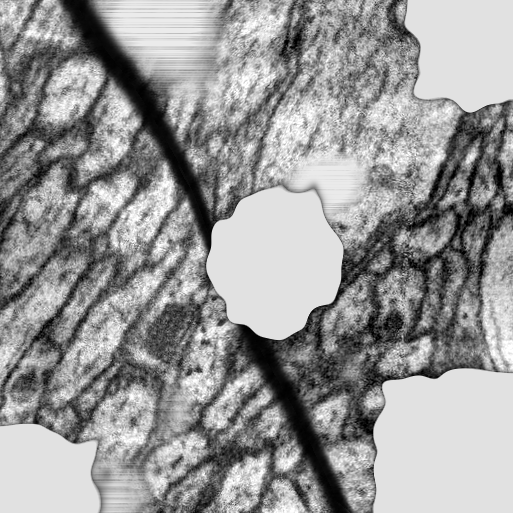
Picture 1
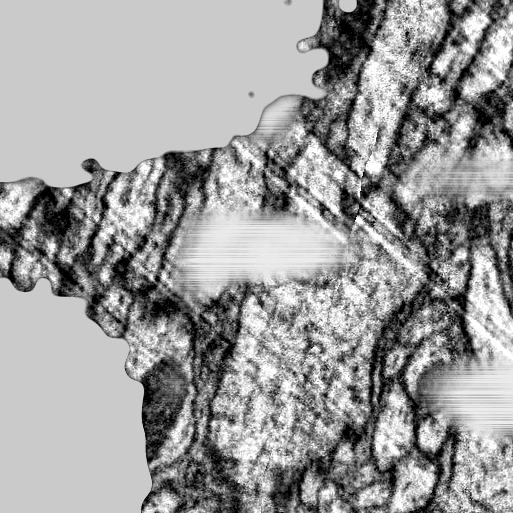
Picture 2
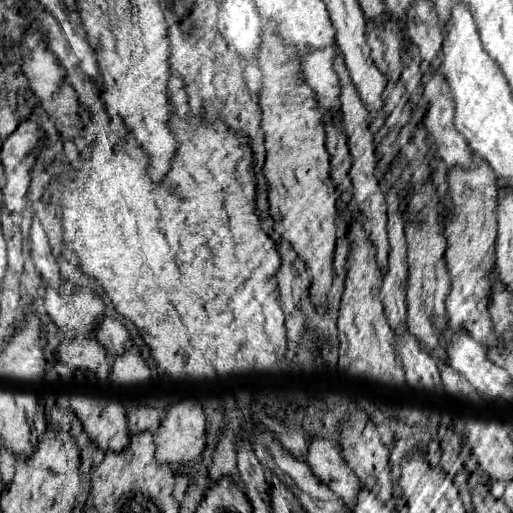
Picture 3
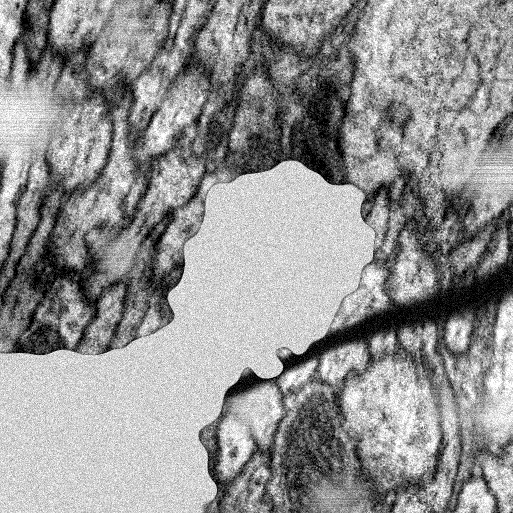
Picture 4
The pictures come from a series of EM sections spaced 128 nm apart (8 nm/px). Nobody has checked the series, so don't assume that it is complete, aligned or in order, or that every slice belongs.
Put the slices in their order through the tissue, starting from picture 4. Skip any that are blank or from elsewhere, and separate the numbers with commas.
4, 1, 3, 2

